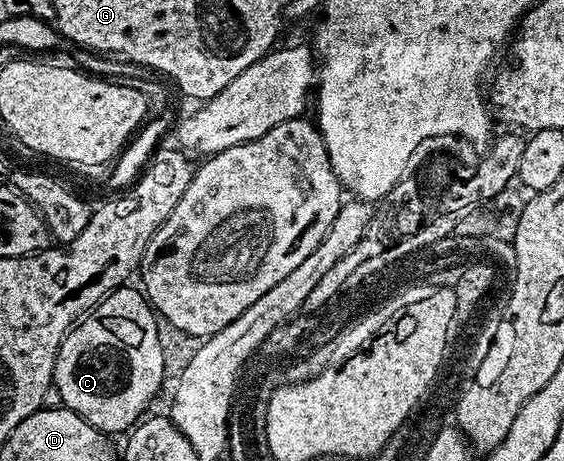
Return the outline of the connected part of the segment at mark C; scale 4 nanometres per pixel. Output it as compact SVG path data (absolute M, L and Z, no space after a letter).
M122 287L108 293L65 334L53 368L52 388L59 391L62 406L78 413L106 435L132 430L142 420L144 409L152 403L153 396L165 381L165 353L161 350L155 310L140 288L129 288Z

